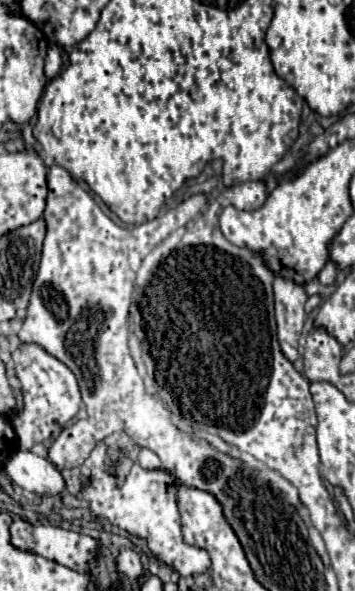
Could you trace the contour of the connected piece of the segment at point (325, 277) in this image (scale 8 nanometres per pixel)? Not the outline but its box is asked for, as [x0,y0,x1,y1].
[318,261,338,285]

